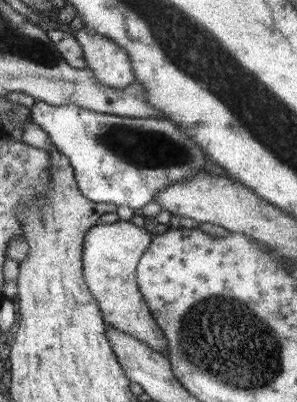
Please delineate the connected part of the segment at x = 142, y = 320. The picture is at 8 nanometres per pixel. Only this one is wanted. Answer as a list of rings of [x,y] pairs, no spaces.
[[[118,220],[113,223],[97,223],[89,231],[86,231],[82,249],[82,271],[83,279],[95,298],[105,325],[110,325],[114,330],[132,335],[135,339],[146,343],[155,351],[166,353],[166,341],[162,337],[152,315],[149,313],[145,300],[140,294],[137,280],[135,280],[135,269],[139,258],[145,253],[149,242],[152,240],[150,227],[140,228],[130,221]]]

